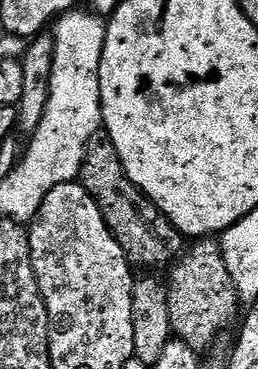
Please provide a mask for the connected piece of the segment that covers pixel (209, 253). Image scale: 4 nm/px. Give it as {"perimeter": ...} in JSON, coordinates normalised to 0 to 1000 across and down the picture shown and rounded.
{"perimeter":[[[829,648],[760,653],[694,694],[651,756],[655,867],[674,913],[744,949],[791,954],[919,856],[934,816],[880,737],[853,659]]]}

